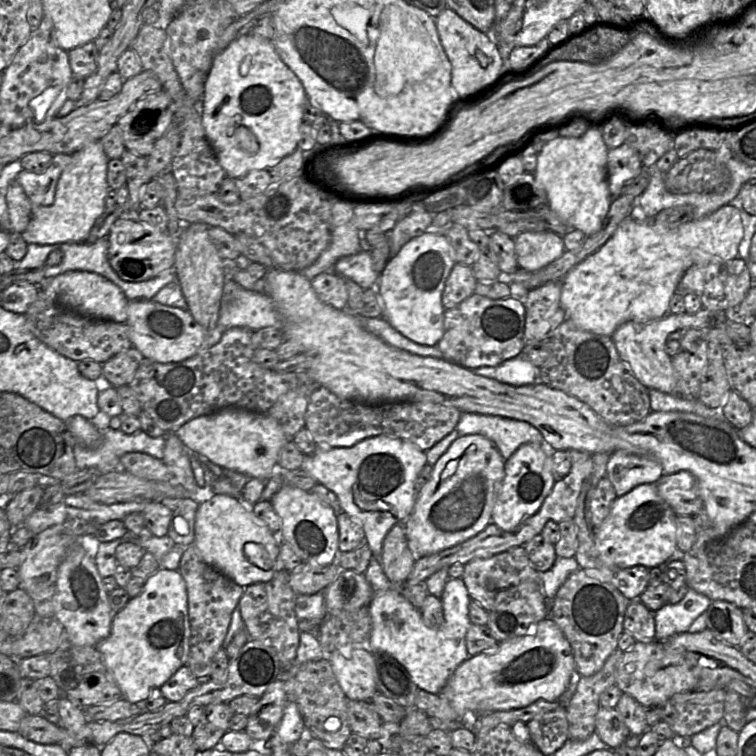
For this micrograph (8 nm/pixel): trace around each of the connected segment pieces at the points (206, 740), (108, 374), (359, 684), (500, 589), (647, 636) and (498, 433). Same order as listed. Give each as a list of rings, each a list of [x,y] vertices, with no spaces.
[[[228,703],[209,704],[204,707],[199,723],[191,735],[198,752],[214,749],[229,730],[234,712]]]
[[[132,346],[102,364],[103,376],[115,388],[129,385],[143,359],[143,354]]]
[[[355,648],[347,658],[339,650],[335,650],[327,655],[327,659],[341,689],[349,699],[371,701],[378,691],[372,652]]]
[[[523,546],[511,548],[489,558],[471,560],[464,565],[462,580],[470,598],[488,612],[495,609],[503,600],[513,597],[515,587],[522,582],[536,582],[540,588],[542,587],[543,592],[543,582],[539,578],[539,572],[534,569]]]
[[[631,600],[627,606],[623,628],[637,642],[655,640],[655,620],[651,612],[640,600]]]
[[[463,412],[455,429],[460,436],[480,434],[488,438],[494,443],[504,460],[526,443],[539,445],[548,456],[554,451],[537,428],[521,420]]]

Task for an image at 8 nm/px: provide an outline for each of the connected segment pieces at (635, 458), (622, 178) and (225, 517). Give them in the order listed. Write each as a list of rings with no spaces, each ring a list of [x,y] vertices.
[[[622,450],[610,453],[606,464],[606,478],[611,482],[617,497],[640,484],[653,484],[662,475],[662,465],[656,458]]]
[[[628,144],[608,150],[607,175],[609,192],[613,198],[621,195],[623,186],[635,178],[642,167],[636,151]]]
[[[214,495],[199,504],[193,545],[205,563],[243,588],[270,581],[275,576],[280,543],[280,536],[255,516],[253,507],[242,496]]]

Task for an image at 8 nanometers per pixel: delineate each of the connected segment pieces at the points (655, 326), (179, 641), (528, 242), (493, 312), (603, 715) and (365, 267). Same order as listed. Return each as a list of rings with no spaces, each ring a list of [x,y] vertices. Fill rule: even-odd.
[[[702,307],[696,314],[670,314],[662,318],[638,323],[628,321],[620,326],[611,335],[611,339],[621,360],[630,368],[634,376],[648,389],[656,389],[666,394],[678,395],[678,376],[672,364],[672,358],[666,352],[668,335],[676,330],[716,328],[723,326],[726,313],[712,312]]]
[[[165,568],[158,569],[154,574],[152,574],[148,580],[145,582],[144,590],[140,595],[135,598],[130,598],[127,605],[114,614],[111,623],[111,632],[109,636],[101,640],[96,646],[96,649],[100,653],[102,660],[107,668],[108,672],[111,674],[112,678],[120,688],[124,700],[132,703],[146,702],[155,689],[160,689],[160,687],[181,667],[186,665],[189,656],[190,648],[190,623],[189,623],[189,611],[188,611],[188,595],[186,591],[186,583],[183,579],[179,570],[169,570]]]
[[[522,232],[514,238],[518,268],[537,271],[559,258],[565,248],[562,236],[550,232]]]
[[[472,293],[458,306],[444,310],[444,335],[437,347],[443,359],[467,369],[497,366],[521,355],[524,346],[525,308],[520,297],[490,299]]]
[[[599,708],[596,715],[595,732],[610,749],[616,749],[624,744],[631,735],[616,708]]]
[[[363,250],[357,254],[341,258],[331,271],[354,281],[364,290],[376,288],[381,274],[373,268],[371,253]]]

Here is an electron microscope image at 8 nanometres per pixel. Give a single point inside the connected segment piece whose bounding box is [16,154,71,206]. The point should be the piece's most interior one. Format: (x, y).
(40, 188)

